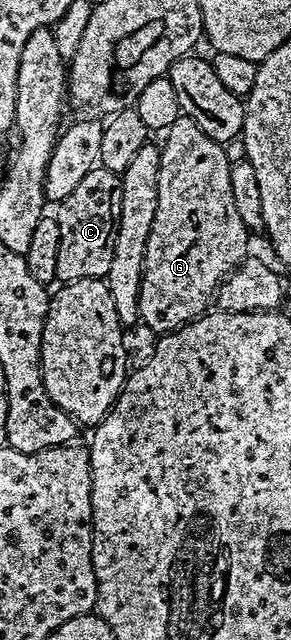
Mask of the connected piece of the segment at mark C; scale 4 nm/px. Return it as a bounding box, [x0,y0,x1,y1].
[55,167,123,283]

